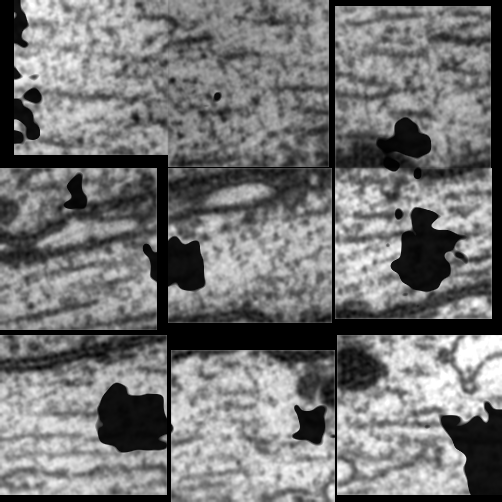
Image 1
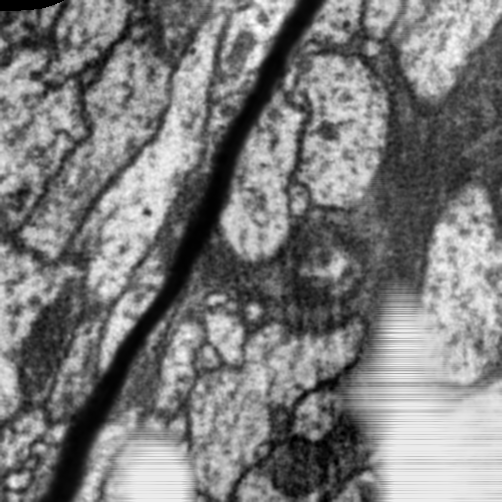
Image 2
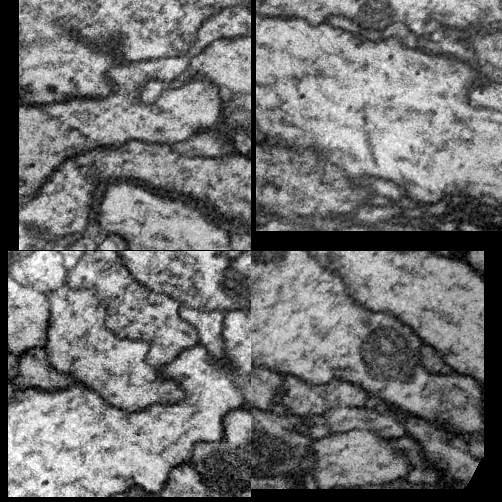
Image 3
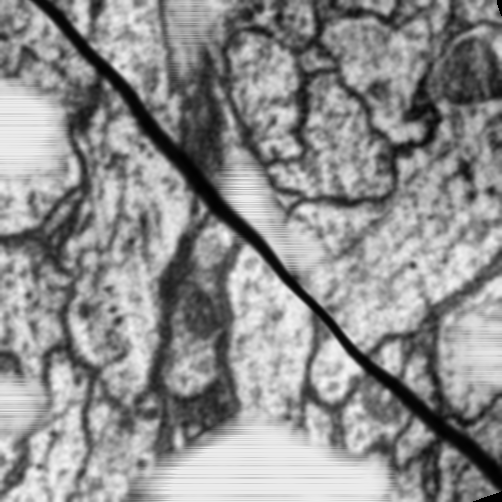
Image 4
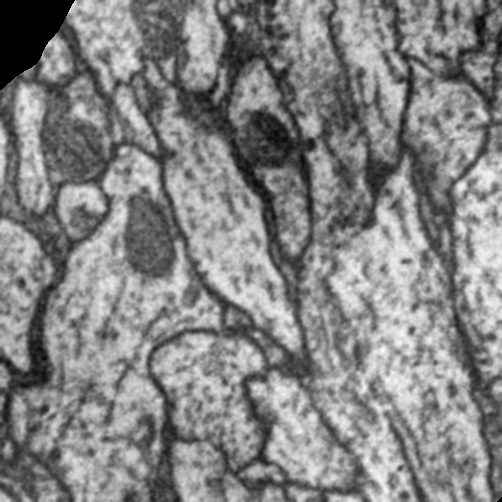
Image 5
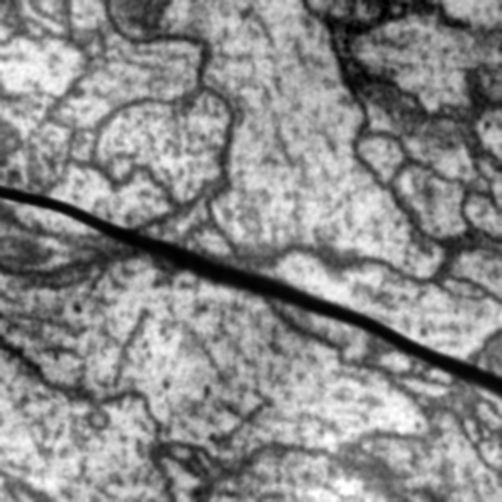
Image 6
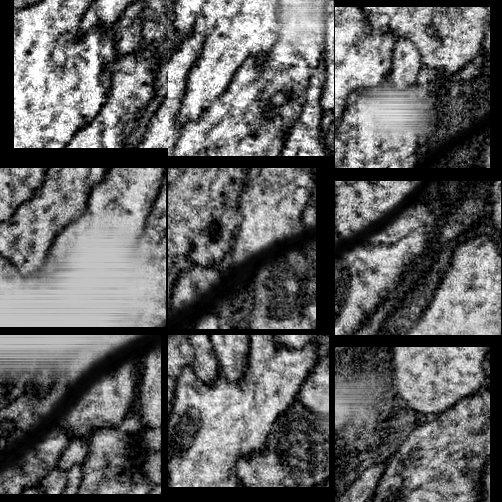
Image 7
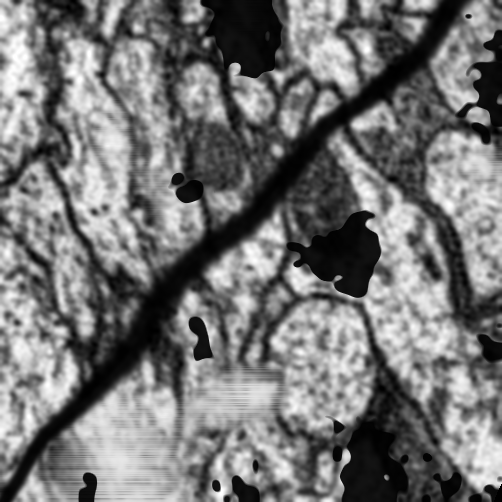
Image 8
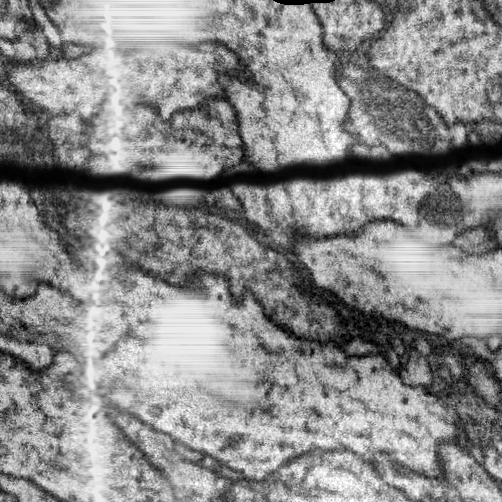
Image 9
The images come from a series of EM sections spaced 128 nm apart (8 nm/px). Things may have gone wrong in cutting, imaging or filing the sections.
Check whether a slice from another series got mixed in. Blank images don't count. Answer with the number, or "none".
1

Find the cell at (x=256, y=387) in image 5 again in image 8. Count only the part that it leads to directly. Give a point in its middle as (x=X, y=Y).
(x=259, y=454)

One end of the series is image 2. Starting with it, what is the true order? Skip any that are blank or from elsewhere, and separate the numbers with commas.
2, 7, 8, 5, 4, 6, 9, 3

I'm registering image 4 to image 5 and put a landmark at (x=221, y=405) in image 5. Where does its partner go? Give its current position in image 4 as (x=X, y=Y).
(x=330, y=134)

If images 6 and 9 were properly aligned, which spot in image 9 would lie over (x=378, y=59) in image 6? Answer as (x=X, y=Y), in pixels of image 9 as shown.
(x=383, y=70)

